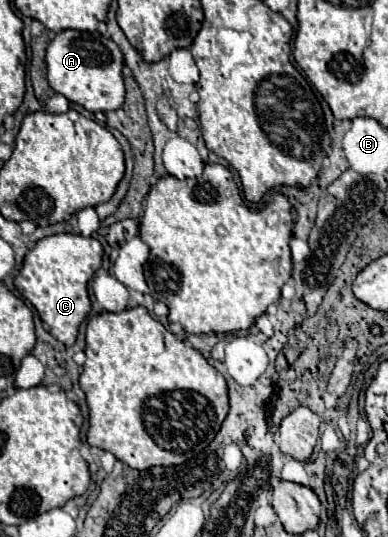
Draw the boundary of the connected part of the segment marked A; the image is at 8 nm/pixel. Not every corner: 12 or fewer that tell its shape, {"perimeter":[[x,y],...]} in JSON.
{"perimeter":[[99,32],[49,42],[49,86],[89,112],[123,106],[123,54]]}

